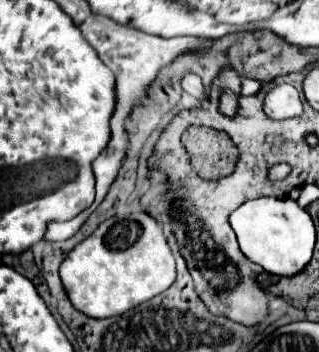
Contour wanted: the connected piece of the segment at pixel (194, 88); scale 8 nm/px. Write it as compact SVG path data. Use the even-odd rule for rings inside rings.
M187 72L187 74L183 76L181 84L183 84L183 90L185 90L185 92L189 92L189 94L193 94L193 96L197 96L197 98L205 98L205 90L203 90L201 78L199 78L197 74Z

